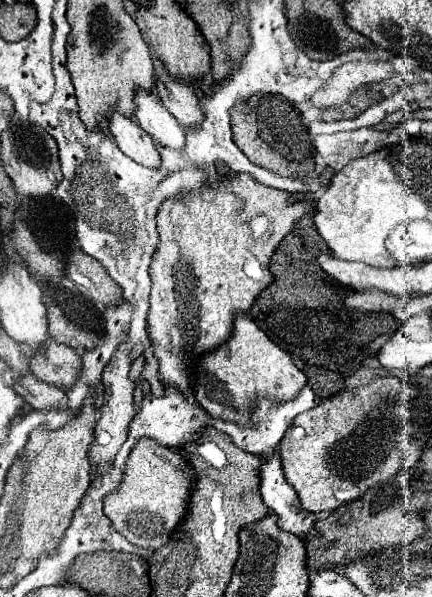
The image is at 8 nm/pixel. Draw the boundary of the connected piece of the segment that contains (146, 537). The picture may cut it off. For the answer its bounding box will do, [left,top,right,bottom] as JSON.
[104,438,192,550]

